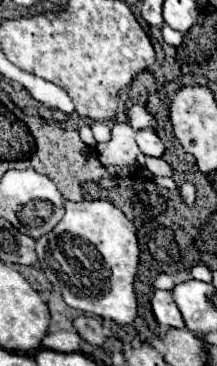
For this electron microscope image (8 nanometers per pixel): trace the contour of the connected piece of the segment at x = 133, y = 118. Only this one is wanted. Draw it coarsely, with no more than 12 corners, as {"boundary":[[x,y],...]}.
{"boundary":[[143,105],[125,107],[127,123],[139,131],[159,129]]}

